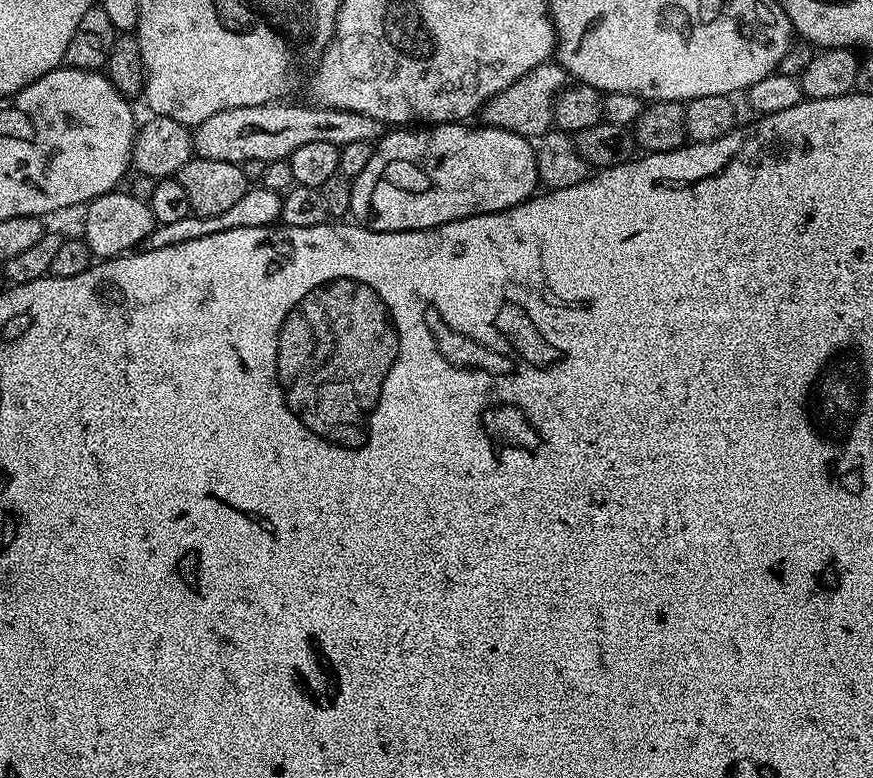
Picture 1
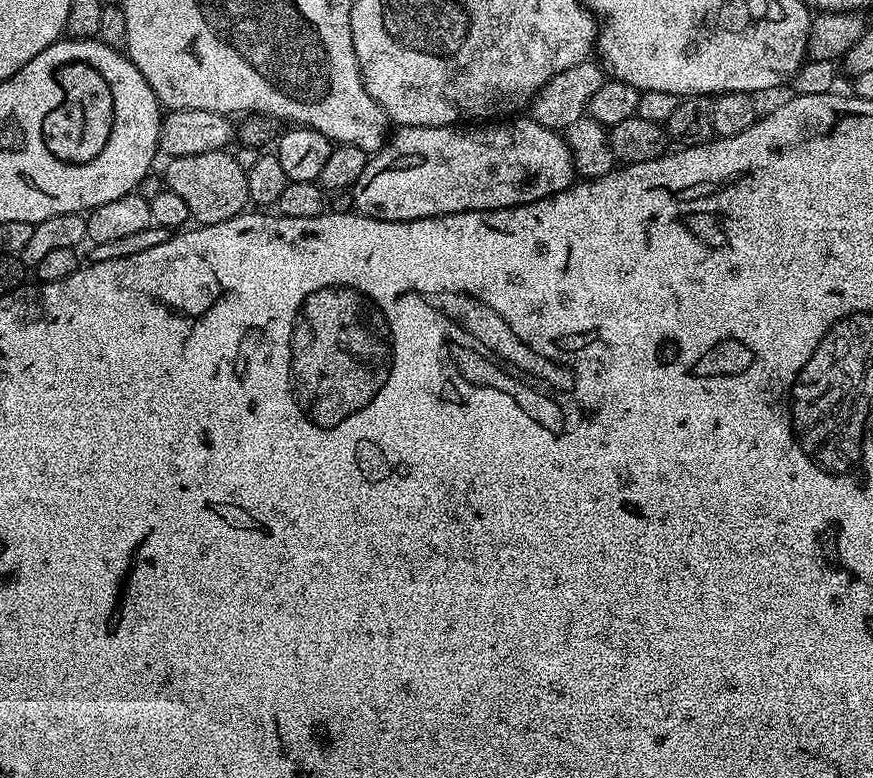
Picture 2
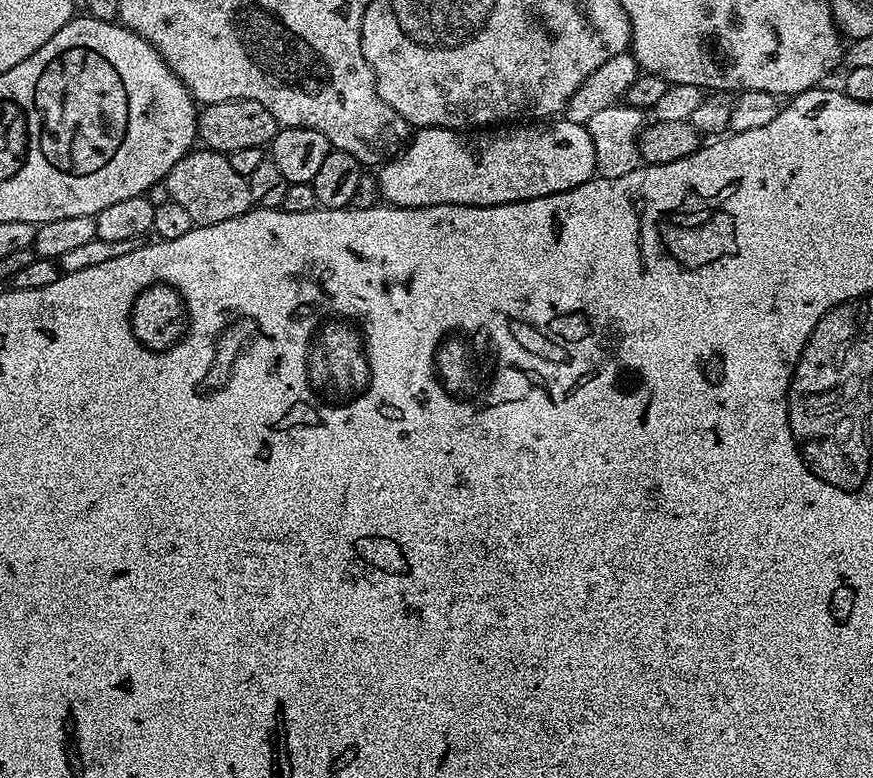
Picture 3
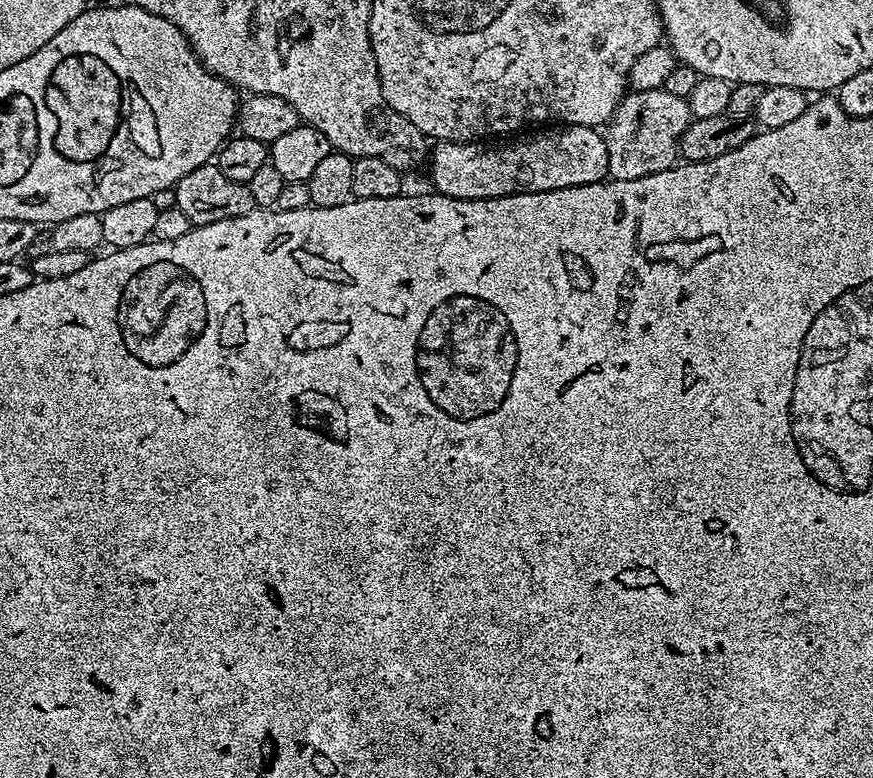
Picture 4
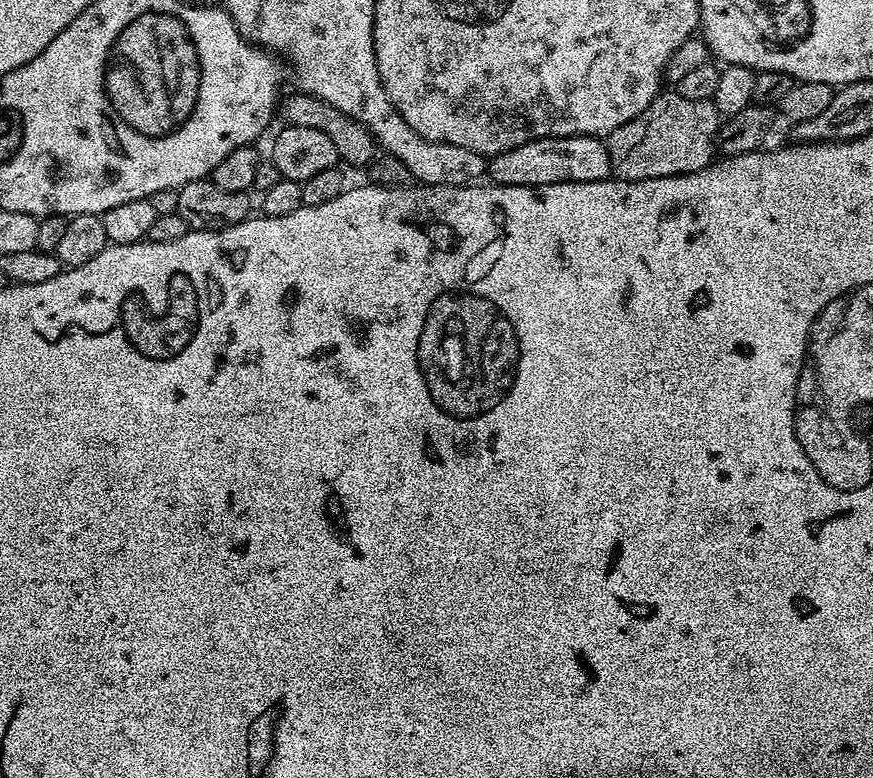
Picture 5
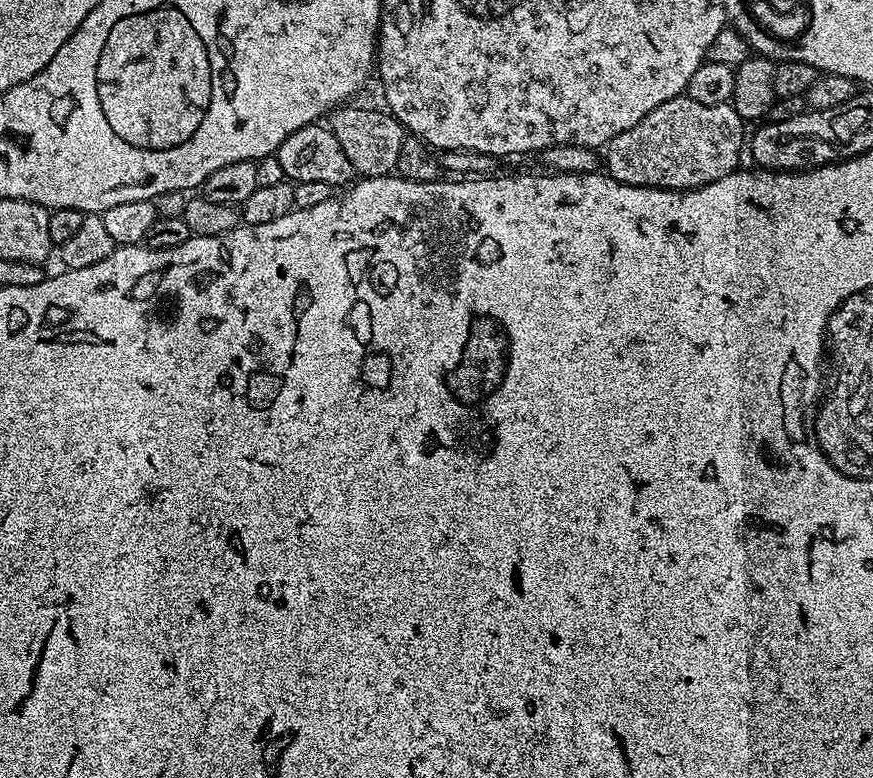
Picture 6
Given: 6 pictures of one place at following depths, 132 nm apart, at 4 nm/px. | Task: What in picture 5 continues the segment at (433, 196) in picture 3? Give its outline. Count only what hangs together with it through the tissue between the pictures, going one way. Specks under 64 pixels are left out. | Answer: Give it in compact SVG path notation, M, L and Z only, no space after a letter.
M547 136L545 140L531 140L514 150L491 157L490 176L495 183L513 184L536 188L539 184L561 184L562 182L598 182L607 180L613 175L608 145L603 139L595 136Z

